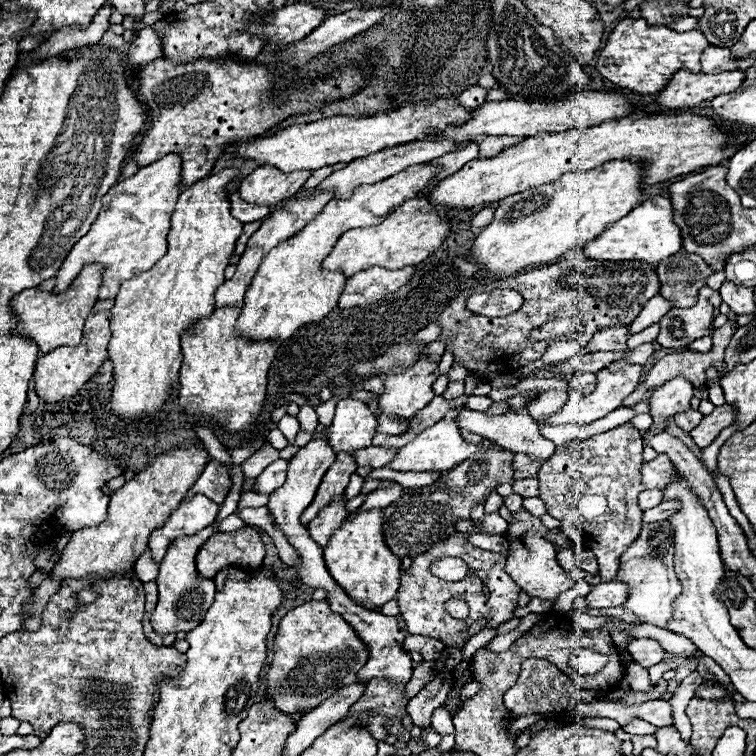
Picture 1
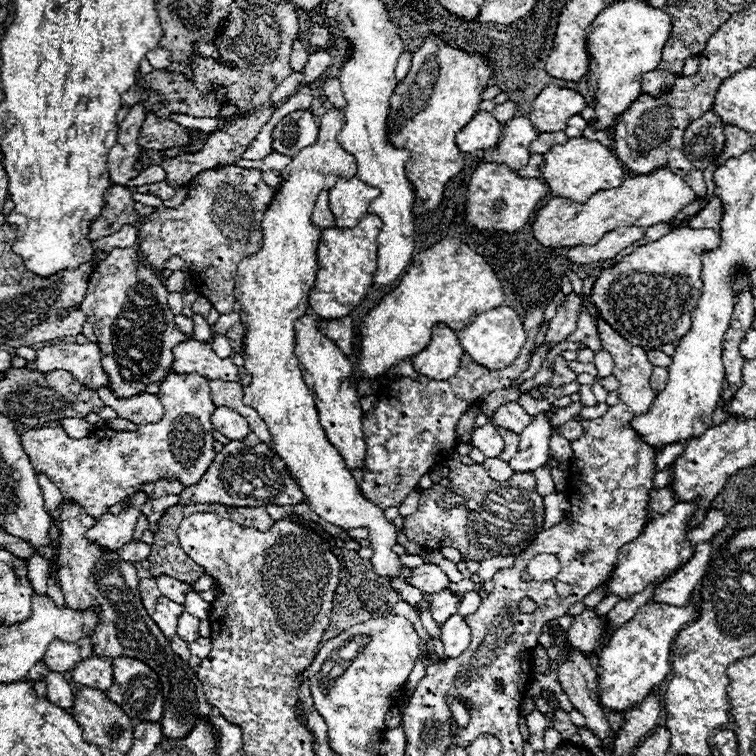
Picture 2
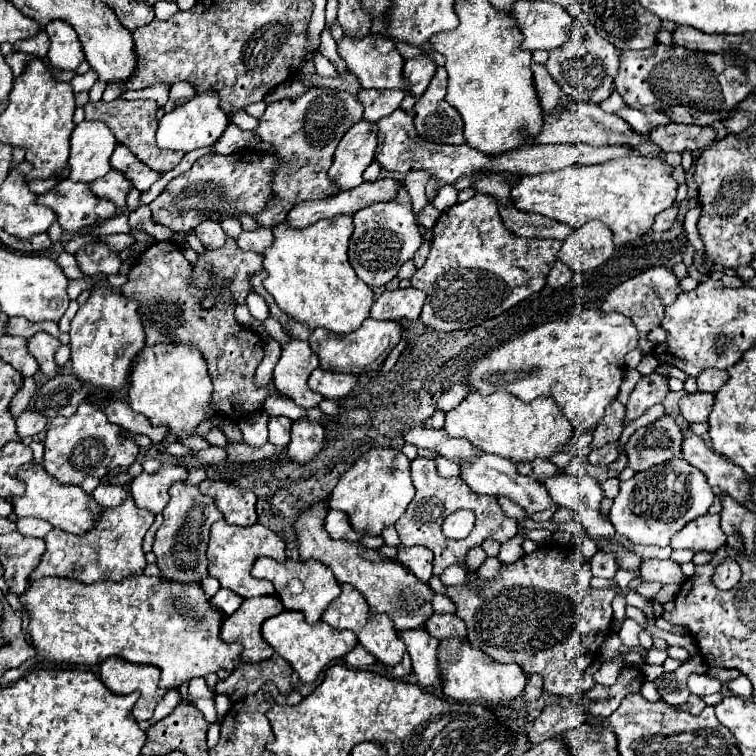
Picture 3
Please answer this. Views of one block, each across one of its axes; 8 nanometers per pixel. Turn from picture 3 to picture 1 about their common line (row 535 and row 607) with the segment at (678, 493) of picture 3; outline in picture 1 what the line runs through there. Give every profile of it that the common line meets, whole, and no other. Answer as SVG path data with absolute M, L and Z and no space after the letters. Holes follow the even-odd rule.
M652 522L634 540L634 544L622 554L616 580L630 586L628 598L622 608L630 610L640 624L652 624L658 628L668 628L672 620L672 606L682 592L682 584L674 574L674 540L668 522Z

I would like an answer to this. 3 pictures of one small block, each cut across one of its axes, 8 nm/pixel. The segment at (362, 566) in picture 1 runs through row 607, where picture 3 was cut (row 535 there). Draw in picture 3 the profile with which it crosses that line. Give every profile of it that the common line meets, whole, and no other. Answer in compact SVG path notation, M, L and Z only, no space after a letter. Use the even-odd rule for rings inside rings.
M372 448L370 452L362 454L338 480L330 496L330 508L348 514L356 532L366 536L382 536L382 530L390 524L396 524L398 518L406 512L412 498L414 486L410 480L410 460L400 450Z

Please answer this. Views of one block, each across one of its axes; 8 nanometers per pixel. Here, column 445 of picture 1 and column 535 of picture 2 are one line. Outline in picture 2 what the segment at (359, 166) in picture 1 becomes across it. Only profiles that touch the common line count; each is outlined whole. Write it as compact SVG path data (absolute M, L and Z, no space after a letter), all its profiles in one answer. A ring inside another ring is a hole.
M544 132L544 134L540 134L540 136L530 144L528 150L530 150L532 154L546 154L546 152L550 152L552 146L564 144L564 142L568 142L568 138L566 138L564 132Z

